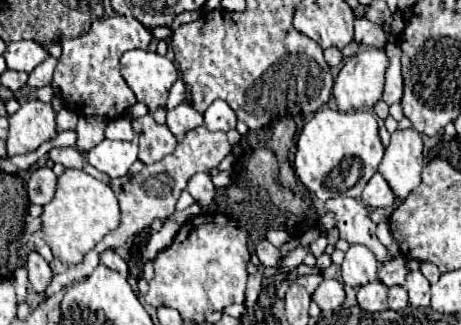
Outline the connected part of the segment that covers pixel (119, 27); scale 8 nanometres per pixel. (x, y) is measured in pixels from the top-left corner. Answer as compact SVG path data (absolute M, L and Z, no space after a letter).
M113 16L94 21L89 31L77 38L59 38L63 54L57 60L51 86L59 90L65 108L81 116L103 116L115 120L137 104L133 90L119 74L119 58L133 48L147 48L153 34L135 18Z

